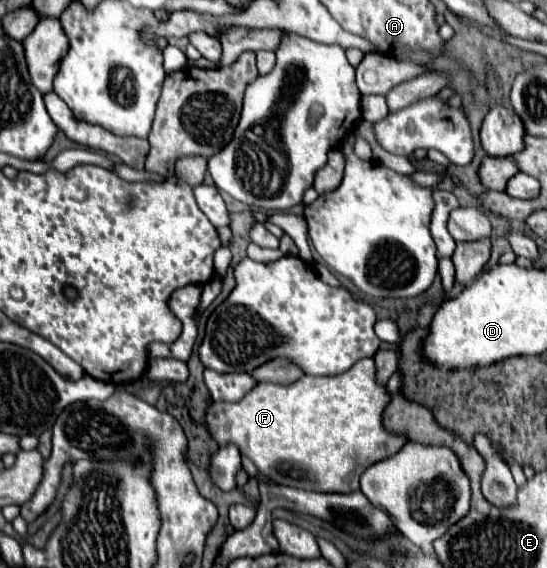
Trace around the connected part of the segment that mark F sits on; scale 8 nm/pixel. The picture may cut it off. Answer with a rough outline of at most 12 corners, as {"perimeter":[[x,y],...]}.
{"perimeter":[[373,359],[257,383],[205,425],[273,483],[359,489],[395,455]]}

